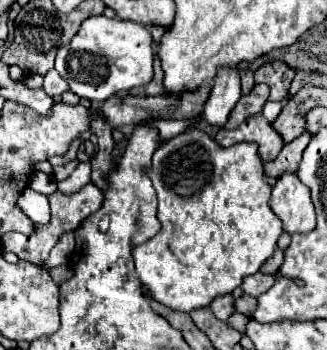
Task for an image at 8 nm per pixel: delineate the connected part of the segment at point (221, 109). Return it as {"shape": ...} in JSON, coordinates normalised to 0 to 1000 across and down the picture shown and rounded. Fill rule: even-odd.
{"shape":[[[673,194],[673,206],[654,223],[654,251],[648,269],[630,291],[630,309],[618,331],[648,354],[648,360],[685,360],[716,297],[734,280],[734,217],[728,200],[716,194]]]}

